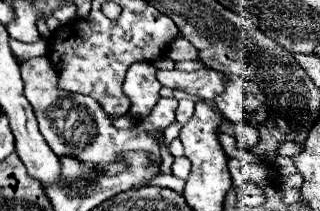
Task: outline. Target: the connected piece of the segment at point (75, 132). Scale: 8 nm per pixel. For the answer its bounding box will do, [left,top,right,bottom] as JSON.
[22,56,178,175]

